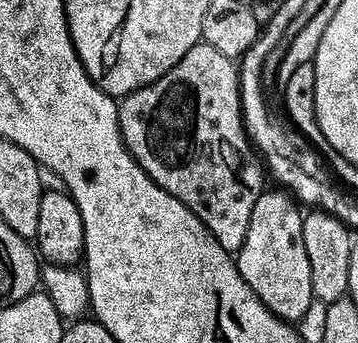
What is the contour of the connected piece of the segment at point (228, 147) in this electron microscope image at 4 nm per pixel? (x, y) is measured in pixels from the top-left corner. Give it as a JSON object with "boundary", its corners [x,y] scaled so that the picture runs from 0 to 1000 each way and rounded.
{"boundary":[[[564,120],[455,224],[327,303],[344,411],[411,516],[511,586],[642,738],[679,714],[690,656],[701,656],[701,609],[712,609],[746,525],[673,350],[662,201],[654,175]]]}

